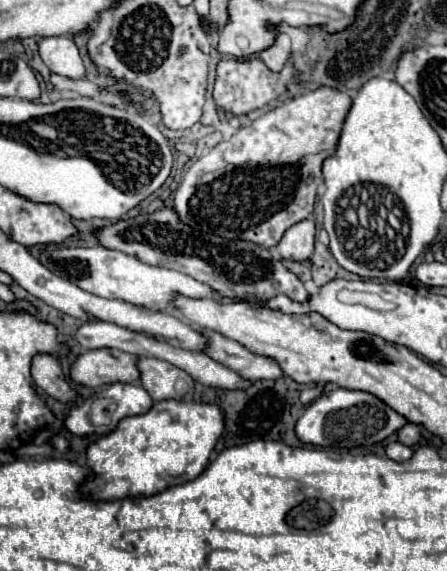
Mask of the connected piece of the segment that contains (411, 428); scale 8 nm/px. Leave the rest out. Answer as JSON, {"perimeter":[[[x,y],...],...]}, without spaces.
{"perimeter":[[[406,423],[400,431],[398,431],[398,441],[408,445],[408,447],[414,447],[420,439],[420,427],[416,423]]]}

